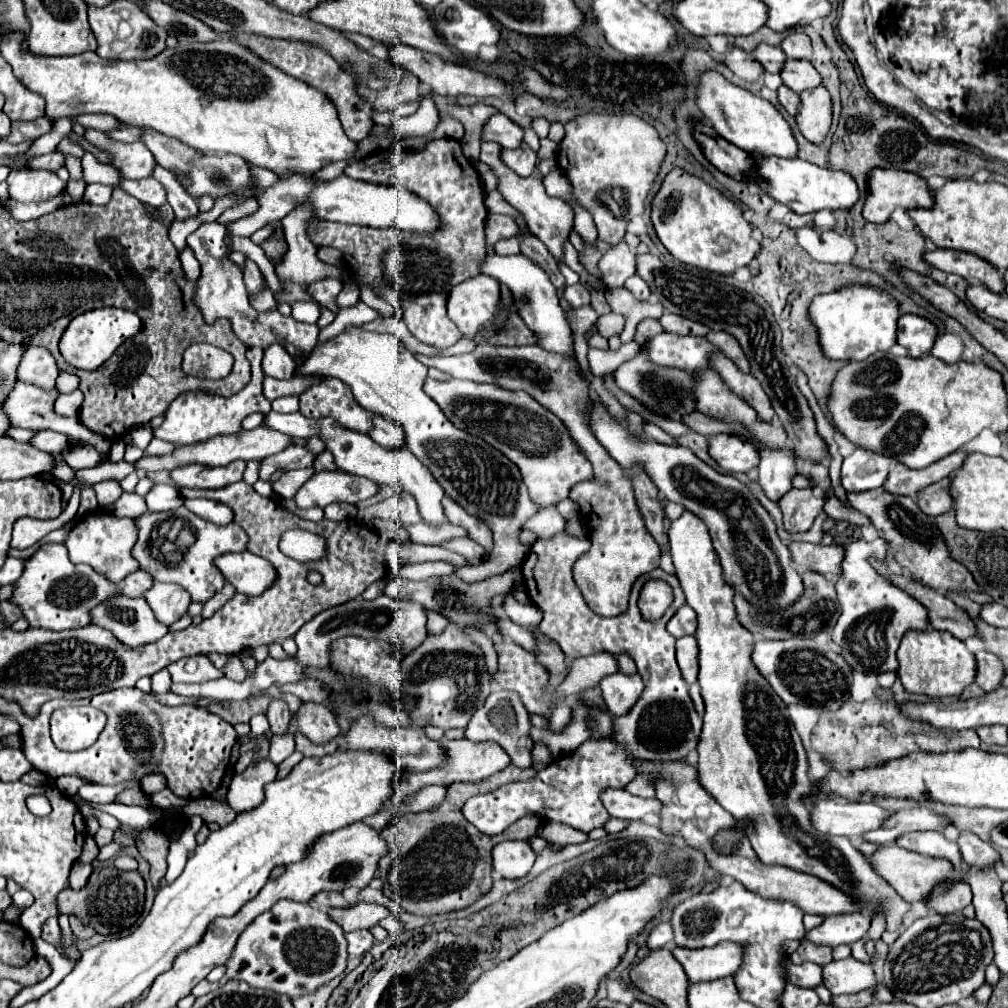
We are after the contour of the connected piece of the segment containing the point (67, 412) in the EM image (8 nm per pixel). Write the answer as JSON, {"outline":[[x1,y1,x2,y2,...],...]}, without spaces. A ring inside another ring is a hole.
{"outline":[[74,390,70,394,60,394,56,404,54,404,54,408,62,416,78,416,80,404,82,404,82,392]]}

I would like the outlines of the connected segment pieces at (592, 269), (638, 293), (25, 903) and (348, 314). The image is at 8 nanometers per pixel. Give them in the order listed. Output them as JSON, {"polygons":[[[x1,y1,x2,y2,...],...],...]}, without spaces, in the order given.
{"polygons":[[[584,246,584,254,580,256,580,262,586,266,586,270,590,272,590,274,594,274,594,276,598,276,598,268,596,268,596,264,598,264,598,260,600,260,600,250,598,248,594,248,594,246]],[[634,274,632,278,628,278,624,286,626,286,626,288,634,294,634,298,638,298,638,300,648,300,648,298,650,298,650,288,648,288,648,284,646,284,638,274]],[[18,890,18,892,12,896,12,900,14,900,14,904,16,904,20,910,24,910,24,908,32,906,34,896,32,896,30,892,26,892,26,890]],[[358,304,358,306,352,306,352,308,344,308,344,310,338,312,338,316,334,318,332,324,328,324,326,328,320,330,318,342,324,342,326,338,336,336,348,324,368,324,368,322,372,322,376,318,380,318,380,312,376,312,374,308,370,308,366,304]]]}

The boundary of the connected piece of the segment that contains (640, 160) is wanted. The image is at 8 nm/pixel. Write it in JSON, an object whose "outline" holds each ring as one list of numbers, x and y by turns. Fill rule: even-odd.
{"outline":[[584,114,566,124,566,136,558,146,558,164,566,172,566,178,574,186,574,200,578,206,588,210,598,228,598,238,608,244,616,244,624,238,626,224,632,216,642,214,644,198,650,190,660,162,664,160,666,146,660,140,654,126,634,114]]}

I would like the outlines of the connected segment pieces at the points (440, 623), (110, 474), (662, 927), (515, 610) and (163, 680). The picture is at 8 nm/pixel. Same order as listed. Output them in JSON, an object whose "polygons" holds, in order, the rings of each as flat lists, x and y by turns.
{"polygons":[[[424,608,424,610,426,610,426,616,428,616,428,632,440,634,450,620,444,620,444,616,440,616,440,612,432,612,428,608]],[[124,460,117,463,107,461,104,464,93,468,84,468,76,471,76,477,78,480,88,482,90,485,105,480,116,480,120,482,134,470,134,464,130,464]],[[664,922,664,924,658,924,650,938,648,938,648,946,654,950,654,948,660,948,660,946,666,946,672,942,672,924,670,922]],[[514,598,506,600,502,608,504,608,504,614,506,614,512,622,516,622,516,624,520,624,520,626,528,626,528,628,538,626,540,620,542,620,542,616,544,616,534,604,520,604,520,602,516,602]],[[166,668,151,676,151,691,156,694,168,692,172,686,171,676]]]}

